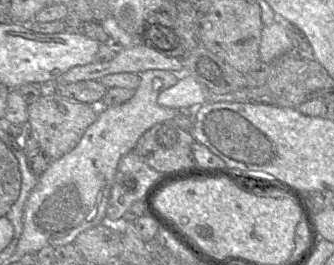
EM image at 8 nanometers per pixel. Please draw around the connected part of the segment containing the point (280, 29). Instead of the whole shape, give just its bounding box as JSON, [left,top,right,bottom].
[259,18,292,63]

